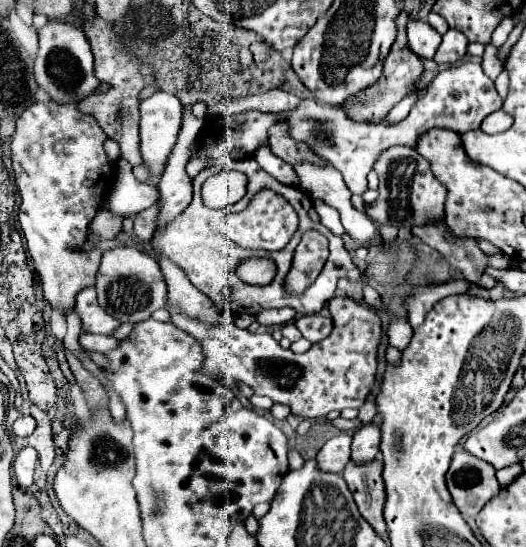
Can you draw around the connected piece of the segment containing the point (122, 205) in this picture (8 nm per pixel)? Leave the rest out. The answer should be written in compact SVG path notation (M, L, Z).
M123 159L117 161L117 183L115 183L115 189L107 203L109 213L125 219L129 215L135 215L135 213L151 207L157 199L159 199L157 187L139 183L131 173L129 163L125 163Z

